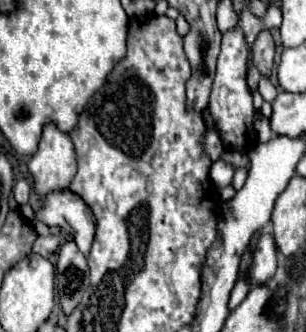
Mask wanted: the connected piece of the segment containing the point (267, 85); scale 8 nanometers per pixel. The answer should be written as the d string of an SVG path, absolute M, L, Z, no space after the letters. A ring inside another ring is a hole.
M261 78L261 82L259 82L259 92L261 92L263 100L267 100L267 102L273 102L273 100L277 98L277 88L275 88L267 78Z

